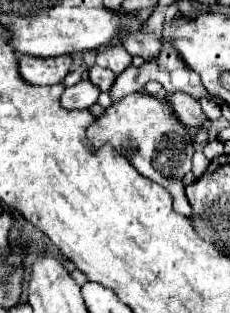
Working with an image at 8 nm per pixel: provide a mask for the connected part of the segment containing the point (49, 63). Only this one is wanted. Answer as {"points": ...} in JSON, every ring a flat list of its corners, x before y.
{"points":[[21,56,19,70,21,76,31,84,59,84,71,70,73,58,35,58,35,56]]}

